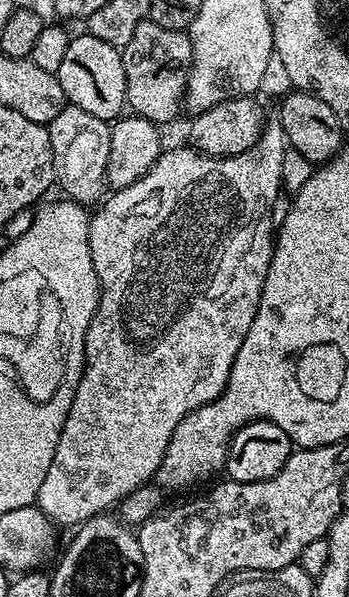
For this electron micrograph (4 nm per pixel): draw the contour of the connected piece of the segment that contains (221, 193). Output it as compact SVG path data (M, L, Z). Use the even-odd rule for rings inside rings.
M277 119L267 120L258 142L248 151L235 157L203 157L197 149L185 148L167 148L144 176L136 179L136 183L128 187L113 190L109 194L111 197L107 196L101 202L102 207L95 208L90 218L88 247L92 247L92 263L96 267L98 276L100 290L98 306L86 332L84 347L86 359L82 366L82 377L74 392L72 407L68 411L64 427L60 431L60 439L56 443L56 455L52 455L52 467L48 467L48 475L44 475L44 483L40 483L36 502L37 508L41 509L43 515L50 518L55 526L74 524L77 526L92 517L105 514L109 510L106 509L109 505L117 506L129 493L136 491L153 478L164 459L166 448L178 424L201 405L221 397L228 383L228 375L232 371L232 363L236 359L236 351L240 351L240 343L244 343L244 335L248 335L248 327L252 327L252 319L256 319L264 279L268 275L268 267L274 254L276 240L274 204L278 201L278 192L283 192L284 189L282 164L288 146L282 130L282 122Z

